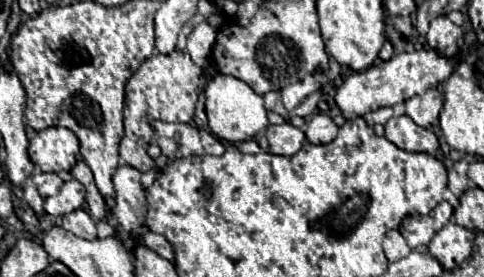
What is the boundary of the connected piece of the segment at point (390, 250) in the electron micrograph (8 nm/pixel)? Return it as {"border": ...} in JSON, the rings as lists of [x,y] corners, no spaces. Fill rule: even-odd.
{"border":[[[399,231],[385,233],[381,245],[383,245],[383,251],[385,251],[387,261],[397,261],[397,259],[401,259],[401,257],[405,257],[405,255],[411,253],[407,241],[403,239],[403,235]]]}

